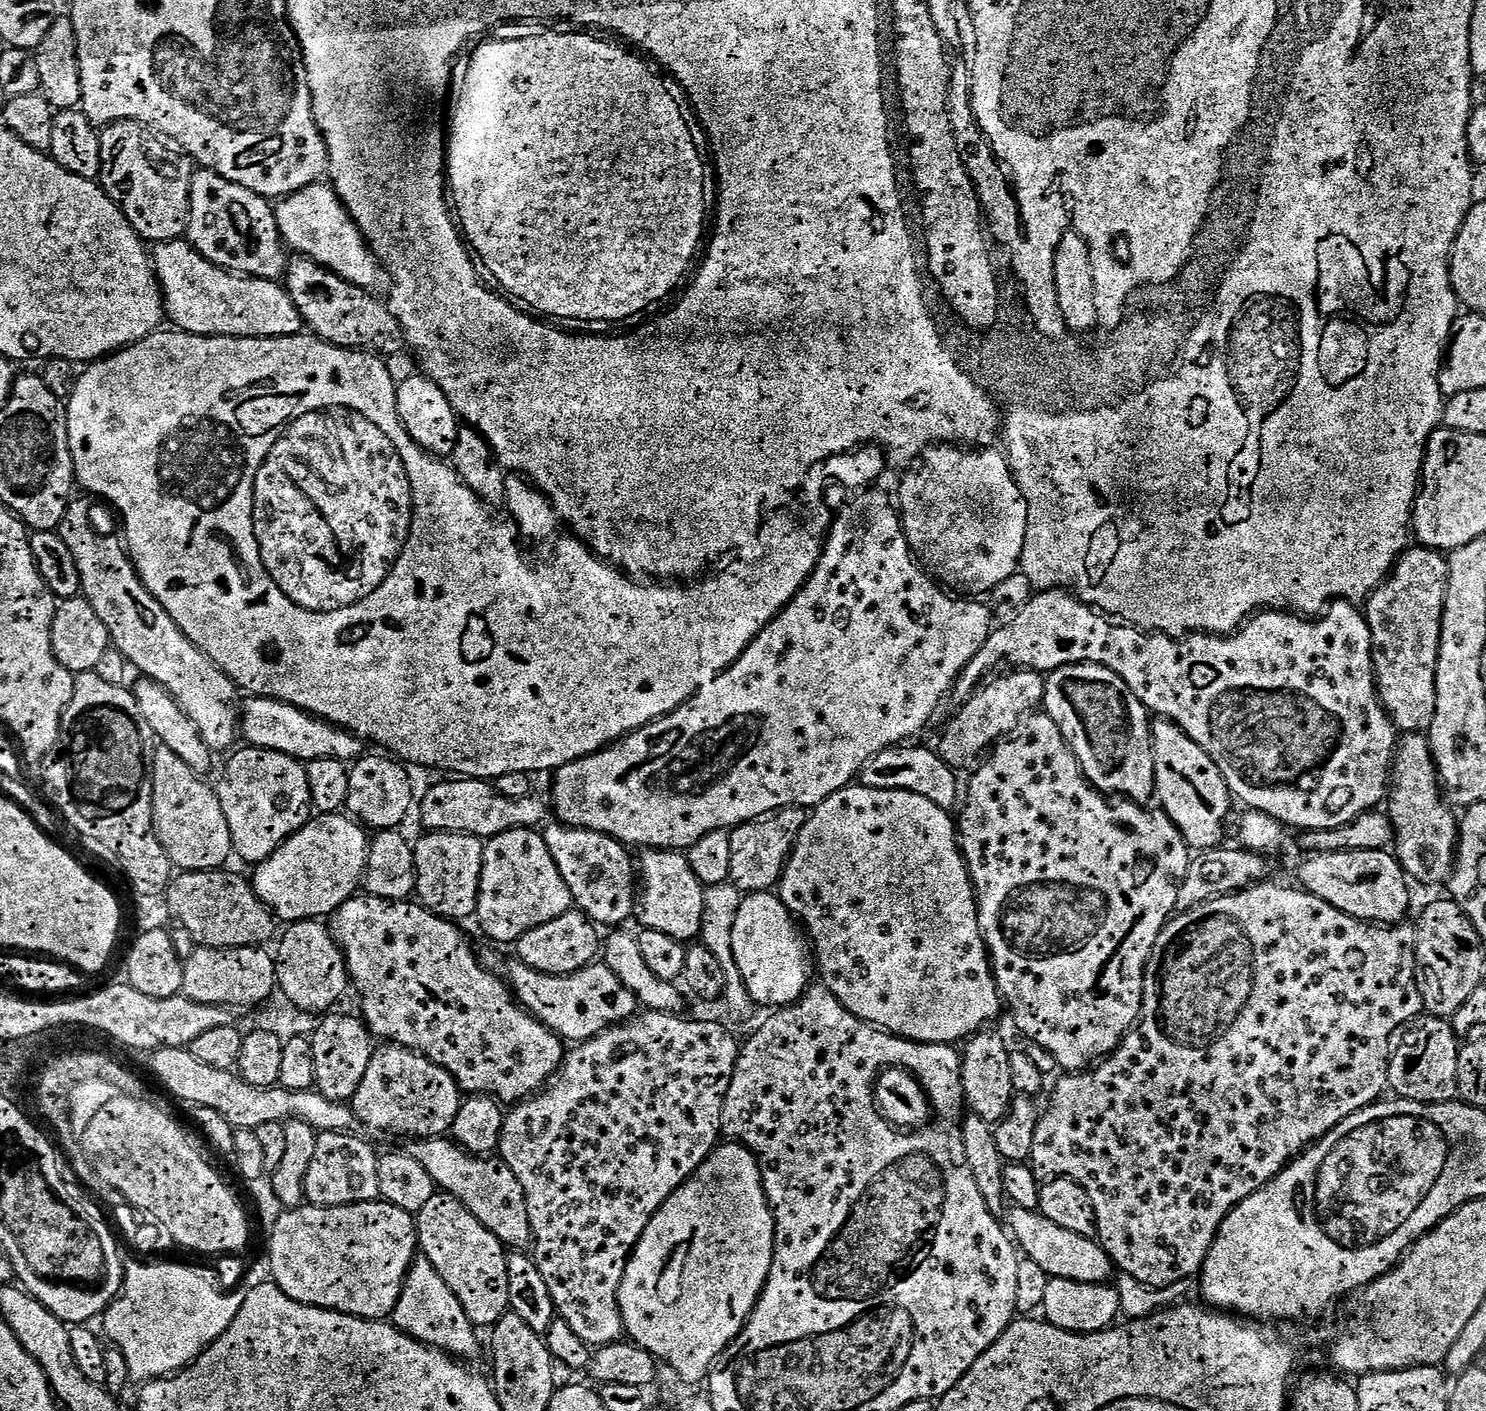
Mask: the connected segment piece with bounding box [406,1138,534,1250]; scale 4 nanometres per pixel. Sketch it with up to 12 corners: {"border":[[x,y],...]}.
{"border":[[451,1138],[406,1151],[501,1244],[533,1243],[524,1187],[505,1160]]}

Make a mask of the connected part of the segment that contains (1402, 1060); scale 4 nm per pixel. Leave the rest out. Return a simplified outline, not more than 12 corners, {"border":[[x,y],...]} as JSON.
{"border":[[1421,1015],[1399,1037],[1388,1088],[1451,1104],[1462,1044],[1447,1019]]}

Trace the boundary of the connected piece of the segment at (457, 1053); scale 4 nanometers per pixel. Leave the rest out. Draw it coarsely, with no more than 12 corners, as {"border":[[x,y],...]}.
{"border":[[367,894],[330,927],[373,1037],[515,1106],[551,1034],[459,923]]}

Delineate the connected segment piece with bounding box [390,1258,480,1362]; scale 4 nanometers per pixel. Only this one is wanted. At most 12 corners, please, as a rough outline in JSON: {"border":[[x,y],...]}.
{"border":[[426,1258],[413,1260],[390,1320],[461,1361],[477,1325]]}

